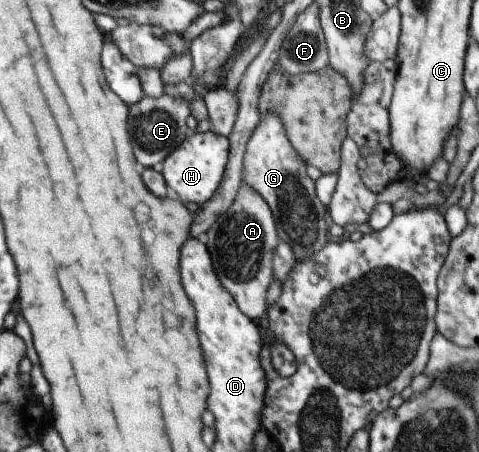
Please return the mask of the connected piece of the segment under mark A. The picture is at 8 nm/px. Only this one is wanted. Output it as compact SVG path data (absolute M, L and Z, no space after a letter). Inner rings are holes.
M244 181L232 206L221 214L203 237L212 257L216 276L238 301L240 311L252 322L263 324L267 316L267 294L273 279L273 254L279 245L275 220L266 201Z

